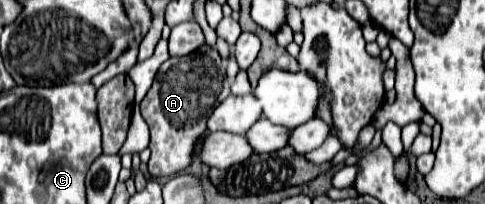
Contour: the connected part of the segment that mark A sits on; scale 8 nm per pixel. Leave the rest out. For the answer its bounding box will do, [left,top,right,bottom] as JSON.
[141,43,229,177]

